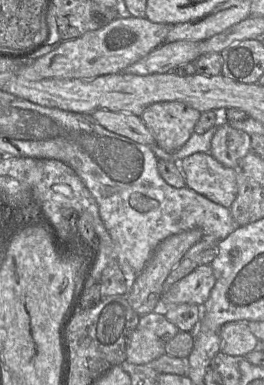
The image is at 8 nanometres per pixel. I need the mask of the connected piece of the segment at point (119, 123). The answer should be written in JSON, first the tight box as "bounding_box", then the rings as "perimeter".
{"bounding_box":[93,110,155,146],"perimeter":[[[98,110],[93,113],[96,121],[105,129],[127,137],[137,143],[151,146],[155,139],[140,116],[123,112]]]}

